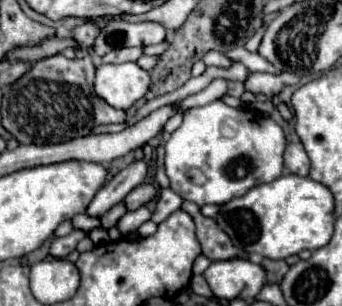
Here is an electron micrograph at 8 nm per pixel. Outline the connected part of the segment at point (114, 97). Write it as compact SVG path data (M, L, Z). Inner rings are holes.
M107 63L97 67L95 93L115 109L129 109L147 93L149 85L149 73L137 63Z

